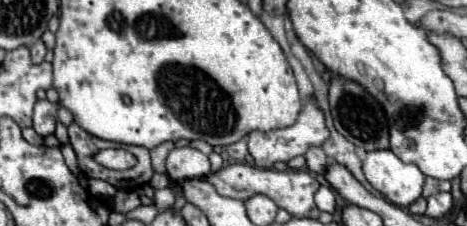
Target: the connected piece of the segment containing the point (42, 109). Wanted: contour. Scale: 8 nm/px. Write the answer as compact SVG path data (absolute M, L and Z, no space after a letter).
M39 100L33 110L33 128L39 136L49 136L55 132L57 122L57 104L51 104L49 100Z

